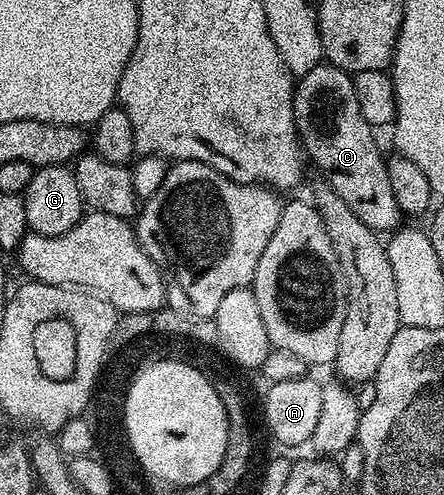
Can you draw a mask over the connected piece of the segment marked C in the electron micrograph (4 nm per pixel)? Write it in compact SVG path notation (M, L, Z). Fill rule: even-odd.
M331 64L312 68L295 83L292 107L303 153L316 161L317 168L324 173L323 181L346 200L350 212L362 224L377 232L395 231L401 225L402 213L390 188L385 155L380 155L376 143L377 131L366 124L366 116L358 108L352 75Z

